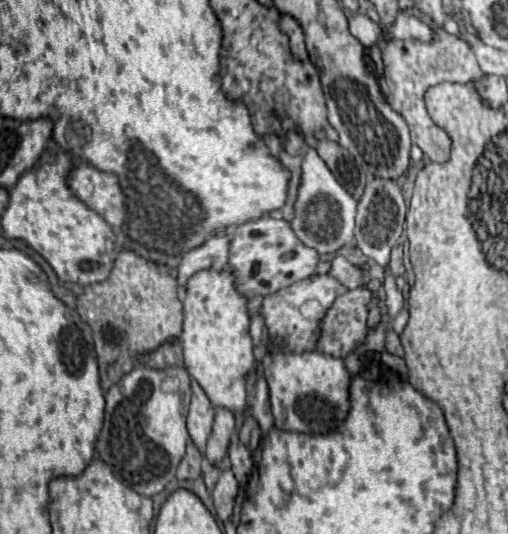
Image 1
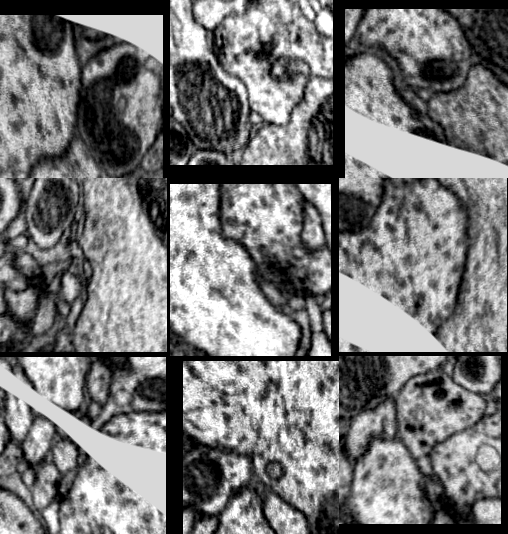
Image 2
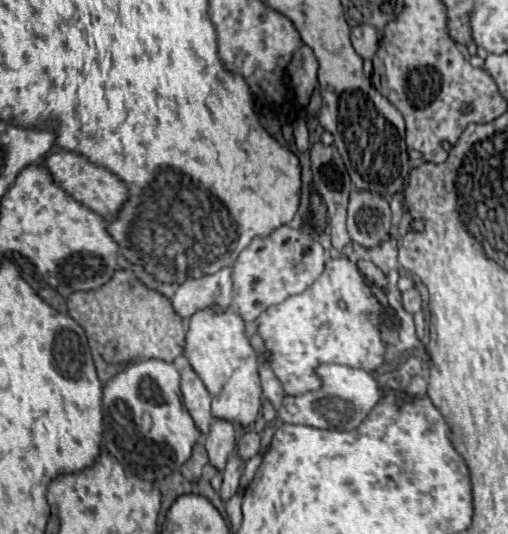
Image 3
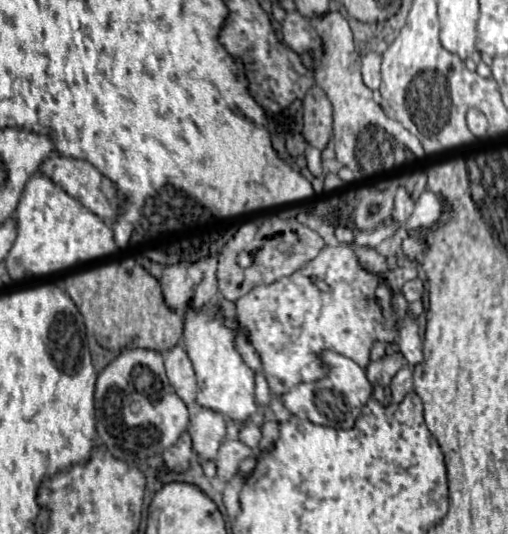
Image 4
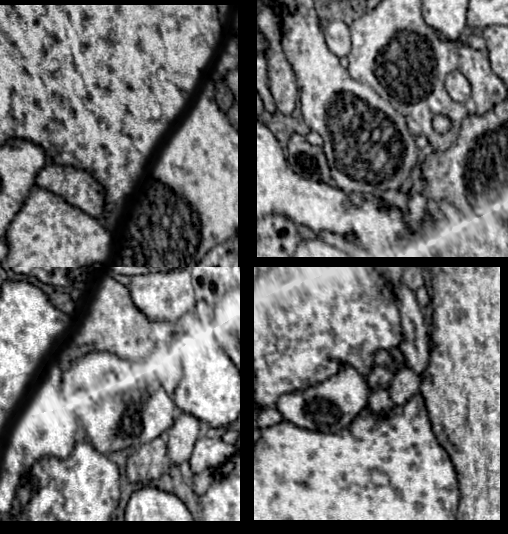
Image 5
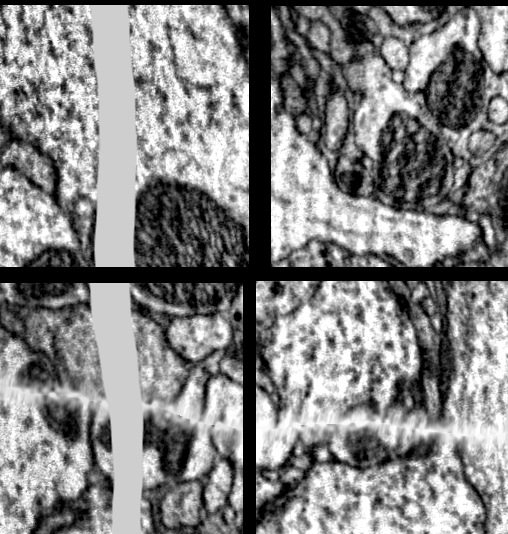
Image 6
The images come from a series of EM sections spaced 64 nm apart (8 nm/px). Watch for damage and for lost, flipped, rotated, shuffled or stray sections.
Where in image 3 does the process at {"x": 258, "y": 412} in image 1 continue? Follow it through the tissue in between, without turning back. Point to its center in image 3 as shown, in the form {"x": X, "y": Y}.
{"x": 273, "y": 392}

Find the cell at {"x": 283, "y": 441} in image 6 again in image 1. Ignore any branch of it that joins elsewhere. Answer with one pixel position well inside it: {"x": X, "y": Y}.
{"x": 216, "y": 348}

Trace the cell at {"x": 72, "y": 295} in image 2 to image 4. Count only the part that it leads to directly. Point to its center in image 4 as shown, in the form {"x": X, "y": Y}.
{"x": 413, "y": 291}

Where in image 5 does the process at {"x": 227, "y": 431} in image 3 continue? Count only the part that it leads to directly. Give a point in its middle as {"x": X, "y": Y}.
{"x": 180, "y": 439}

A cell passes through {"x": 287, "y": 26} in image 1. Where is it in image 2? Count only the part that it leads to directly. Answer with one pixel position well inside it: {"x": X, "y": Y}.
{"x": 313, "y": 235}

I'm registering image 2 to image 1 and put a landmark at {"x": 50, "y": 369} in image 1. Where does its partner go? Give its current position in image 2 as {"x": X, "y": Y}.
{"x": 18, "y": 39}

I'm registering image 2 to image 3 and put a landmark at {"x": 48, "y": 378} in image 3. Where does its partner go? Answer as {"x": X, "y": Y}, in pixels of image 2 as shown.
{"x": 28, "y": 57}

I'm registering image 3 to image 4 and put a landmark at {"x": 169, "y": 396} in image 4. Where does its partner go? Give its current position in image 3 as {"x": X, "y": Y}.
{"x": 183, "y": 414}

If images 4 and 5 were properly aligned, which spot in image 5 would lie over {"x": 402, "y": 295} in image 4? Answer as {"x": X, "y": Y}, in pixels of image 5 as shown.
{"x": 397, "y": 285}

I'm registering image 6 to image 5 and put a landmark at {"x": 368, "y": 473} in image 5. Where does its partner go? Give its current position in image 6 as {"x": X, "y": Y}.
{"x": 402, "y": 504}

